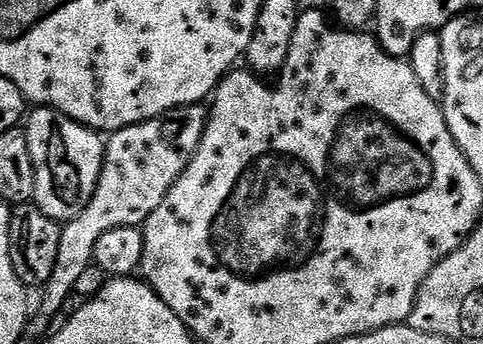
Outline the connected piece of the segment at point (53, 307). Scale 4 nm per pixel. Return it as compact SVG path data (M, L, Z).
M204 106L180 107L167 117L148 119L145 123L124 127L108 136L105 145L105 164L99 185L83 213L70 219L61 229L59 257L55 273L43 288L45 300L41 303L41 319L49 323L61 311L61 306L73 295L81 278L94 266L95 245L103 233L120 227L141 227L163 205L167 193L193 160L205 135L207 111Z

